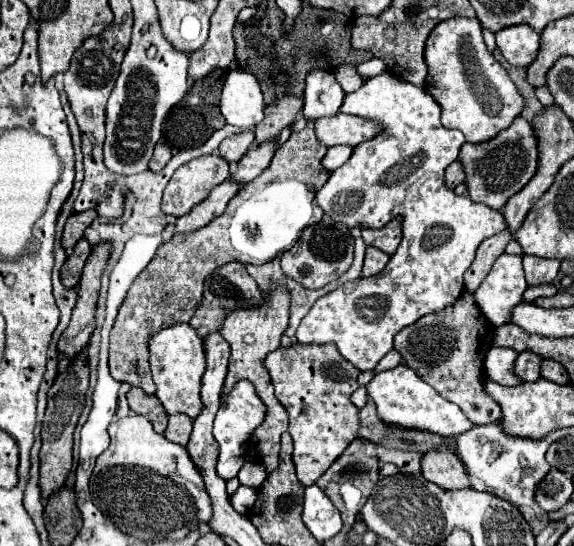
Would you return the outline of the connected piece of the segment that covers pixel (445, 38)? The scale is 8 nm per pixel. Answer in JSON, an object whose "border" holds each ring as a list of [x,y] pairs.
{"border":[[[449,18],[439,22],[429,34],[425,62],[429,66],[425,90],[441,106],[441,124],[461,130],[471,144],[495,138],[525,108],[525,100],[513,80],[485,48],[481,24],[475,18]]]}

